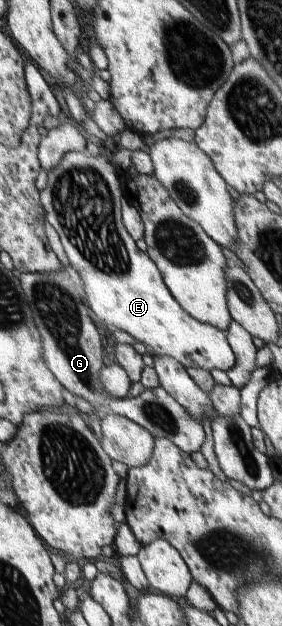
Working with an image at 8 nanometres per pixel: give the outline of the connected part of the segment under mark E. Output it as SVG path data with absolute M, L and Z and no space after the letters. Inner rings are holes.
M87 151L85 152L67 152L63 159L50 171L48 174L47 186L42 191L42 202L43 207L46 209L47 221L51 223L53 229L59 234L61 243L65 253L68 255L67 263L70 269L76 271L77 274L82 275L82 278L86 281L86 302L91 311L95 312L95 315L99 317L99 321L103 321L105 325L108 325L110 330L123 329L127 331L129 335L132 335L141 341L150 350L152 355L157 356L169 356L176 359L187 368L201 368L207 370L211 369L221 369L221 371L228 372L236 362L233 350L229 345L226 331L220 330L218 327L213 327L211 324L200 322L195 319L192 315L189 315L179 302L173 297L173 294L169 291L167 284L163 281L161 272L150 255L147 252L139 251L135 241L133 241L133 236L127 231L126 227L123 227L123 221L121 221L121 199L123 199L123 185L119 185L119 177L115 173L115 167L111 165L111 161L106 156L100 155L99 157L93 157Z

